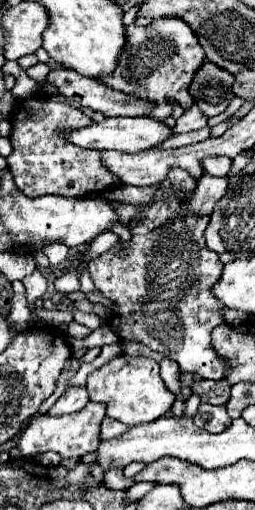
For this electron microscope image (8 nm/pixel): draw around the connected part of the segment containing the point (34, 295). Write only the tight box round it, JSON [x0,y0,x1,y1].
[23,271,47,307]

